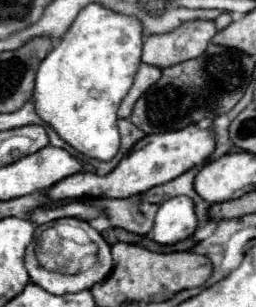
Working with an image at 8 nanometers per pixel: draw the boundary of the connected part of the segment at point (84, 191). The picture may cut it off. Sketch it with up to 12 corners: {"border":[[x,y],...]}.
{"border":[[212,129],[148,135],[106,177],[76,173],[46,195],[126,199],[204,163]]}

